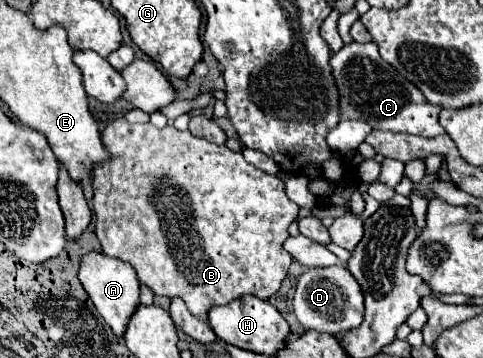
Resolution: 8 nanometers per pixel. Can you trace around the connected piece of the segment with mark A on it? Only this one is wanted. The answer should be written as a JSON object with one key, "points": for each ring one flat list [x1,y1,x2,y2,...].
{"points":[[93,251,93,253,85,255,81,261,79,281,83,283,89,299,93,301,95,309,101,313,105,323,113,329,113,333,119,339,123,339,125,327,129,323,129,315,133,315,133,309,137,309,137,305,141,305,139,303,139,281,137,281,133,267,119,259,111,259,103,253]]}

